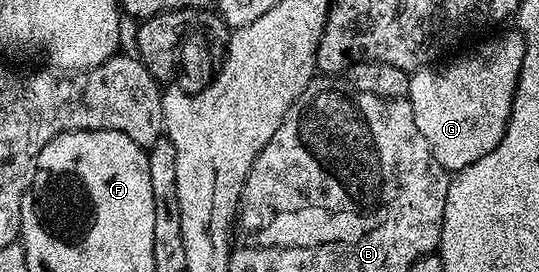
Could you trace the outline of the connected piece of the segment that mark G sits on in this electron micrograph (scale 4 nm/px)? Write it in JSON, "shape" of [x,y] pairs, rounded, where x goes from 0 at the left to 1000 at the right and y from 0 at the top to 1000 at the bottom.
{"shape":[[[950,110],[941,118],[935,132],[918,132],[913,147],[904,147],[898,162],[889,162],[883,176],[868,184],[861,206],[852,206],[846,221],[837,221],[831,235],[816,232],[816,250],[800,243],[787,243],[770,254],[761,268],[763,298],[755,320],[755,349],[751,364],[763,379],[763,401],[766,404],[766,449],[774,449],[774,478],[781,478],[781,507],[788,507],[788,522],[796,522],[796,551],[803,566],[803,581],[813,596],[820,618],[827,618],[831,636],[842,640],[852,632],[859,618],[878,610],[878,596],[885,596],[885,581],[900,581],[900,566],[907,566],[926,533],[929,507],[937,493],[941,474],[941,438],[948,426],[948,393],[955,371],[955,335],[963,313],[963,265],[970,250],[970,140],[961,114]]]}

